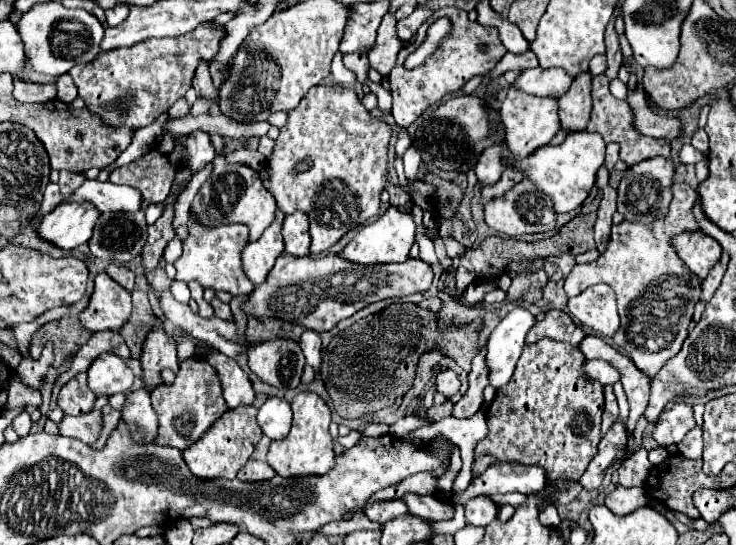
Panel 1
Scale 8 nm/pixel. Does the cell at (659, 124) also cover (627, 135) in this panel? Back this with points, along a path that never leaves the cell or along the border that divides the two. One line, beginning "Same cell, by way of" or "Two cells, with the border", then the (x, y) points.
Two cells, with the border (626, 100), (626, 103), (632, 107), (634, 113), (634, 127), (636, 131), (654, 139), (662, 138), (671, 142)

